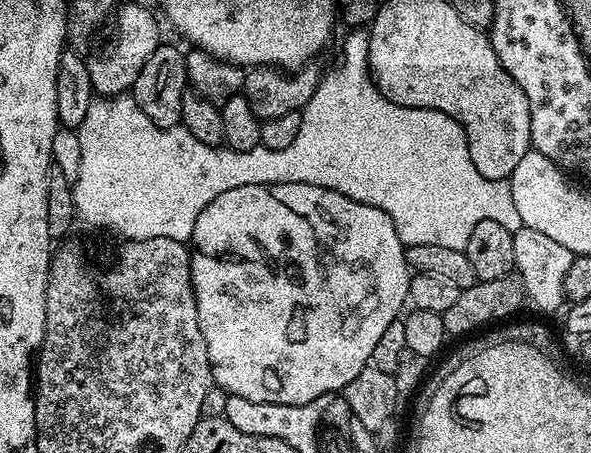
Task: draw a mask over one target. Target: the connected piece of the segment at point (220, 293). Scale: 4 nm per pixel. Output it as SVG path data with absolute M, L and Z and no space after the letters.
M287 182L271 186L244 184L240 188L230 188L228 192L216 196L216 200L212 200L212 204L208 204L204 212L200 212L190 242L193 250L190 256L190 275L200 316L200 332L204 336L204 344L208 344L208 360L214 385L224 388L229 395L244 396L244 400L295 406L308 404L325 394L341 392L365 366L370 365L372 348L376 348L376 343L388 324L399 321L403 313L402 305L405 307L410 297L412 271L406 263L407 247L402 245L388 212L372 208L370 204L360 204L332 188Z

